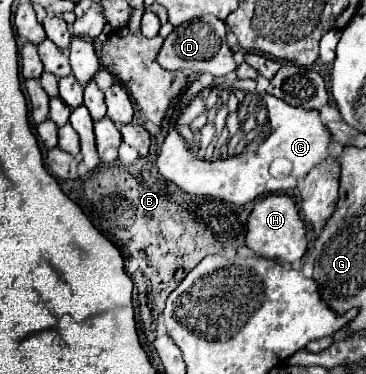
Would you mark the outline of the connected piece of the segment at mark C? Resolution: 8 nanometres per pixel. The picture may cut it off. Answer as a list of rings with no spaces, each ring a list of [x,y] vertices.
[[[261,95],[267,107],[267,129],[245,147],[241,155],[217,161],[205,161],[191,155],[185,139],[177,131],[174,122],[169,124],[169,133],[161,145],[157,157],[159,173],[179,185],[189,195],[217,197],[233,205],[247,205],[261,195],[289,193],[295,189],[297,181],[303,179],[321,159],[327,159],[331,135],[319,119],[319,111],[305,111],[303,107],[293,107],[277,97]]]

